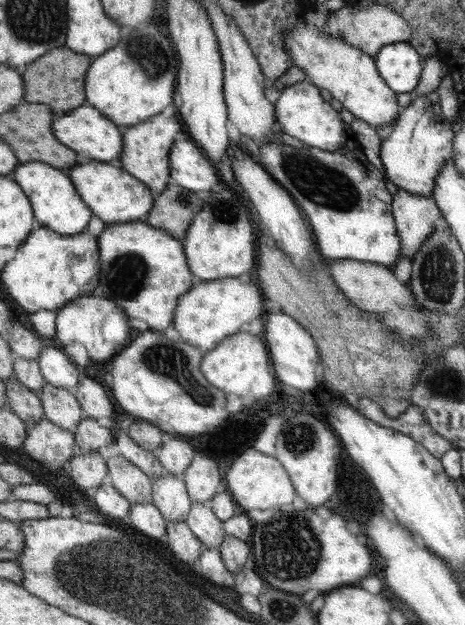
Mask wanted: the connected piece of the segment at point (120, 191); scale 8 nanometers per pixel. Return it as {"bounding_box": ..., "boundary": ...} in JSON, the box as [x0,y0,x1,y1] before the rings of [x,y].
{"bounding_box":[67,160,154,225],"boundary":[[[83,160],[67,169],[67,172],[90,211],[93,211],[96,217],[100,217],[106,225],[136,222],[153,209],[154,192],[116,162]]]}

